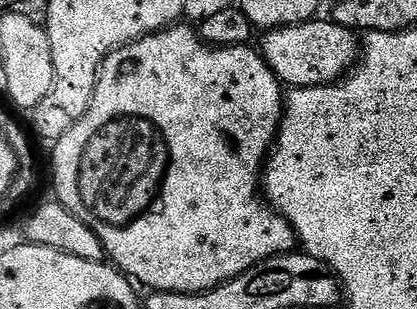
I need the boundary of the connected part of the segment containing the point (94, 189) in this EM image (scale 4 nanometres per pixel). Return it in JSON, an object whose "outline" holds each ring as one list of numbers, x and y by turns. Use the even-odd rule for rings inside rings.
{"outline":[[170,26,160,32,152,32,150,36,144,36,134,44,112,52,105,59,87,114,83,114,76,126,67,130,67,134,63,134,63,138,59,138,52,145,53,188,57,191,56,203,71,210,71,214,75,214,79,222,95,230,99,242,103,242,106,257,138,285,146,284,153,292,210,292,211,289,243,274,251,266,272,256,294,251,298,247,299,241,293,228,273,211,261,193,263,169,277,139,277,130,281,126,285,96,281,81,277,79,271,66,267,66,256,47,219,48,206,44,196,27,181,27]]}

